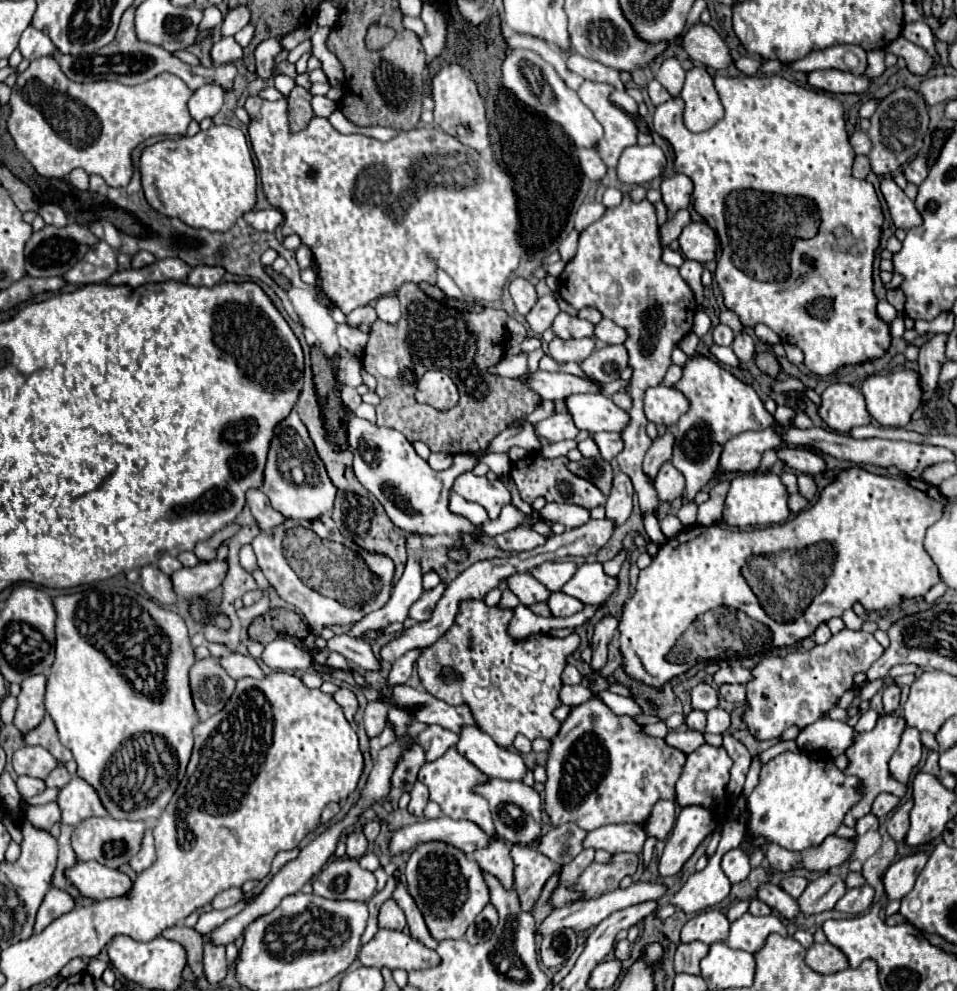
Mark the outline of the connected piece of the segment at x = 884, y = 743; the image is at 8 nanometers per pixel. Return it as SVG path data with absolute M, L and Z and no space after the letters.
M883 715L883 717L879 717L879 723L875 725L873 731L855 735L853 743L847 747L845 755L847 755L847 759L849 759L849 765L845 767L845 773L859 779L863 797L861 797L859 803L855 803L855 805L847 811L845 821L843 821L845 825L853 827L857 819L865 817L865 815L871 811L871 803L873 803L873 799L875 799L879 793L891 793L891 795L897 795L897 797L903 797L903 795L905 795L907 787L905 787L903 783L895 781L893 777L889 777L889 769L887 769L887 763L889 763L891 755L893 755L895 749L899 747L903 729L905 729L905 719L903 719L901 715Z

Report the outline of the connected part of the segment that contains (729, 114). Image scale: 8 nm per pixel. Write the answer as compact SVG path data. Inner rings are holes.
M715 75L713 81L725 107L725 117L713 129L703 133L689 131L683 125L685 103L681 97L657 105L653 125L675 151L675 171L693 181L693 205L697 213L721 239L723 255L717 263L715 279L721 287L725 307L739 315L743 327L765 323L783 341L797 345L805 353L805 367L815 375L831 375L837 367L883 357L891 347L891 333L889 325L877 315L877 297L873 293L873 259L881 239L883 213L873 185L851 175L855 153L845 131L843 105L829 95L803 89L785 77ZM781 195L803 195L807 199L781 199Z

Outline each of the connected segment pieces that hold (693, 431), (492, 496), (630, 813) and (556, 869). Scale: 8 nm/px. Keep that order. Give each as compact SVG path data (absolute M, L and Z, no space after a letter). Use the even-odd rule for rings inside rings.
M695 353L687 359L687 363L683 365L683 377L675 387L689 399L689 411L681 415L677 423L671 459L671 463L683 473L687 481L685 496L688 501L682 505L677 517L683 526L688 526L696 523L698 506L694 502L695 496L719 471L717 463L723 443L743 431L761 431L775 427L775 417L763 407L763 401L753 391L753 387L745 385L727 369L719 367L713 359L701 353Z
M469 471L455 479L453 491L457 495L461 495L463 499L467 499L467 501L483 505L485 511L489 513L491 521L497 519L501 509L511 503L511 493L503 485L501 479L495 479L495 483L493 483L487 477L477 477Z
M593 697L571 709L569 717L561 723L557 737L551 741L547 759L545 783L545 813L553 827L575 823L587 831L611 823L647 823L653 805L659 799L675 799L675 783L683 771L685 753L667 745L665 739L651 737L629 715L615 715L601 699Z
M513 845L511 857L515 863L515 891L521 901L523 911L533 911L543 885L551 875L561 873L561 865L549 861L545 855L533 851L531 847Z

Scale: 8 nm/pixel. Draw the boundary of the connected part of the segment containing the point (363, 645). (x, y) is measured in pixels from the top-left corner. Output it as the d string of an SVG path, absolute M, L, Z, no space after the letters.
M335 635L327 641L327 647L329 647L329 651L343 655L345 659L353 661L357 667L361 667L365 671L377 671L377 673L381 671L381 661L373 653L373 649L367 641L353 639L349 635Z

